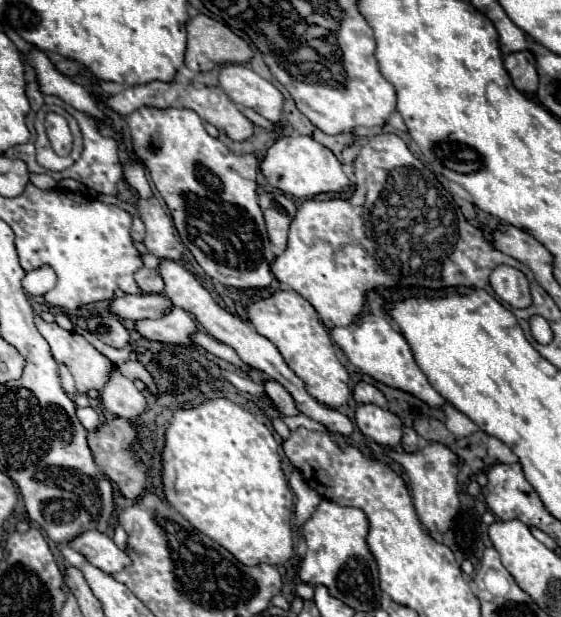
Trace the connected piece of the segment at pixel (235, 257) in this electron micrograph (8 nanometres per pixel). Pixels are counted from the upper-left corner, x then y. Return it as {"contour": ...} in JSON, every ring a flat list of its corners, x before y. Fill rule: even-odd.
{"contour":[[139,108,129,118,133,152,145,164,151,180,159,194,163,196,173,222,179,230,183,244,191,250,199,266,217,282,233,288,267,288,273,280,271,262,275,260,273,246,267,234,263,212,257,204,257,158,255,156,235,156,219,138,213,138,203,128,203,120,193,110,179,108]]}

